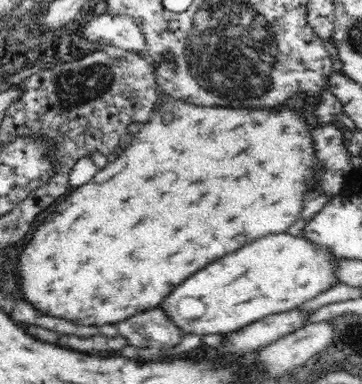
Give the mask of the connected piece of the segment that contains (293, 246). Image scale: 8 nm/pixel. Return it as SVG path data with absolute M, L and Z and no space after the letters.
M302 234L260 237L258 241L244 245L244 249L224 255L220 261L214 261L188 277L162 301L162 309L184 333L236 332L276 311L297 309L302 303L328 291L338 283L338 259L332 251L312 243Z

